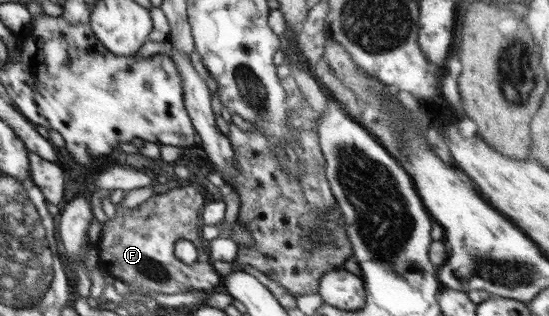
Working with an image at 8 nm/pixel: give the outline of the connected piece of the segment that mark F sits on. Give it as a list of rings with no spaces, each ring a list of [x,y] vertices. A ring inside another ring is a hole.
[[[194,187],[171,189],[162,194],[153,194],[149,200],[135,208],[125,208],[120,203],[116,205],[117,211],[113,219],[109,219],[104,229],[101,230],[98,243],[99,260],[98,268],[108,272],[117,279],[119,286],[124,283],[136,286],[140,291],[155,291],[163,294],[179,294],[179,292],[189,292],[193,290],[211,291],[212,288],[221,282],[221,275],[215,271],[210,262],[211,256],[207,254],[207,244],[201,242],[199,238],[197,224],[199,218],[197,213],[201,212],[205,204],[203,194]],[[187,239],[193,242],[198,248],[198,259],[193,264],[185,264],[175,256],[175,246],[179,240]]]

